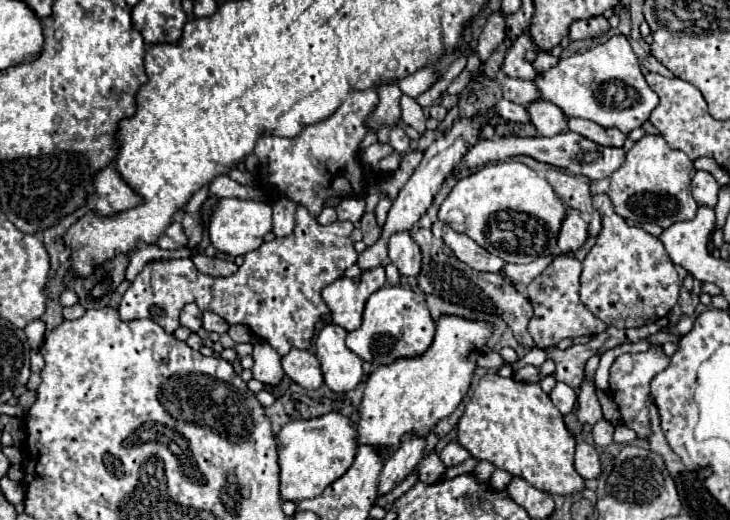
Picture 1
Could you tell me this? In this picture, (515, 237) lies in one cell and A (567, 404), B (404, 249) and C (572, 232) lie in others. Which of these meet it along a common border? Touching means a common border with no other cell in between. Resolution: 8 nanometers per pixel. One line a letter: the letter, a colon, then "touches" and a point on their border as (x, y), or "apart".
A: apart
B: apart
C: touches (559, 229)

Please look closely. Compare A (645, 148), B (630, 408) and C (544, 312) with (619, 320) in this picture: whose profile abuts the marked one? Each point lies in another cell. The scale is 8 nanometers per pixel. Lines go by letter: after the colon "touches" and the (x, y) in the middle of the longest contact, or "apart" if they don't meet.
A: touches (613, 207)
B: apart
C: touches (581, 300)

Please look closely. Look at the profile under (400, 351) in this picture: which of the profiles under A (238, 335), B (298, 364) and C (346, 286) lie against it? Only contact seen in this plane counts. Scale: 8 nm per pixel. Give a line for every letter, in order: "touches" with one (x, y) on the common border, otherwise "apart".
A: apart
B: apart
C: touches (363, 307)

